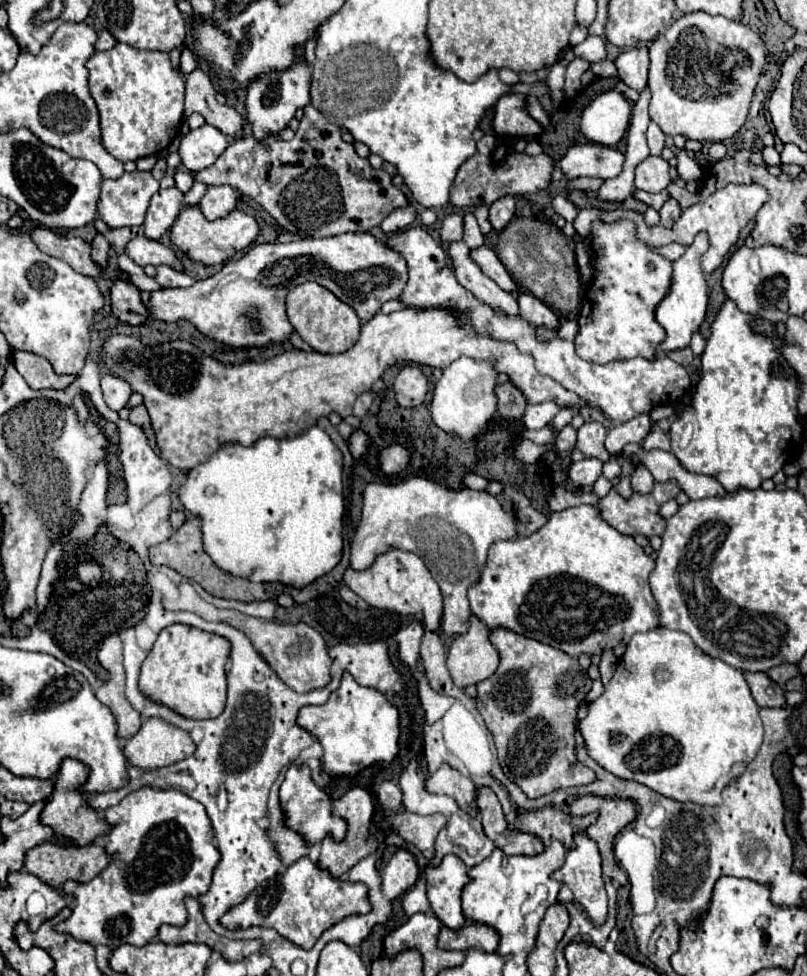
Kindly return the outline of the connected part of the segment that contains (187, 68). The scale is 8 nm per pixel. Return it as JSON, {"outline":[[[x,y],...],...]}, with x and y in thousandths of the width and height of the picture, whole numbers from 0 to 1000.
{"outline":[[[230,49],[230,51],[226,53],[226,59],[223,59],[223,72],[226,72],[226,76],[235,76],[243,68],[245,68],[245,66],[243,66],[238,53]]]}

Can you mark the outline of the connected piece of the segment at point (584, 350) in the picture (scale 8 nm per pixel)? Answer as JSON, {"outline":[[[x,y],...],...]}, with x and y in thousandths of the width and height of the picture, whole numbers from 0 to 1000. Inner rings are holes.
{"outline":[[[771,225],[763,230],[736,227],[731,246],[734,246],[734,256],[736,256],[739,287],[734,289],[734,293],[724,297],[724,311],[721,311],[719,328],[716,328],[719,340],[711,348],[716,365],[739,373],[753,373],[758,369],[786,367],[786,365],[808,369],[815,352],[823,348],[823,336],[810,328],[810,316],[828,299],[833,268],[810,260],[800,250],[791,248],[786,244],[786,230],[778,225]]]}

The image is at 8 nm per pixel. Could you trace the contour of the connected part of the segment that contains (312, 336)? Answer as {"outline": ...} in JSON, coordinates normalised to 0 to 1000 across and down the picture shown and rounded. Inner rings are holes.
{"outline":[[[379,289],[367,293],[364,297],[357,299],[354,303],[354,314],[357,314],[357,328],[364,334],[364,338],[372,342],[372,346],[384,352],[392,361],[399,363],[419,363],[434,359],[446,344],[446,328],[441,320],[419,307],[406,295],[392,291],[392,289]]]}

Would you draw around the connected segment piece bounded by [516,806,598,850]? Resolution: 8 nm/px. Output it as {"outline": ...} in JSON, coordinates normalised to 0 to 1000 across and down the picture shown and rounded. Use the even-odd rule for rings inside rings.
{"outline":[[[672,828],[664,832],[647,832],[639,838],[639,850],[652,852],[659,857],[667,857],[674,867],[682,867],[684,861],[691,861],[699,865],[701,871],[711,869],[709,857],[716,852],[724,852],[731,844],[736,844],[741,834],[729,834],[729,836],[706,836],[699,834],[696,830],[689,828]]]}

